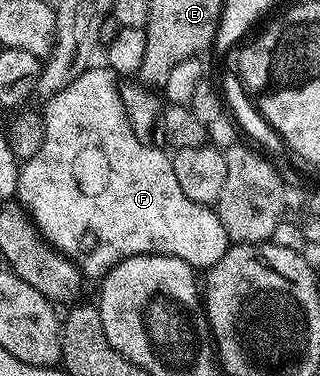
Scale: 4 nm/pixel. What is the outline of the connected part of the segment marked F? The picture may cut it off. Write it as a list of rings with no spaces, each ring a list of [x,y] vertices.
[[[89,67],[80,77],[72,77],[71,82],[52,94],[52,101],[43,113],[43,129],[45,139],[41,143],[41,151],[33,155],[29,160],[22,162],[19,170],[19,185],[17,192],[18,204],[30,213],[32,220],[40,227],[40,232],[59,250],[60,253],[71,258],[84,274],[96,273],[102,275],[111,269],[117,263],[121,263],[130,257],[140,257],[146,253],[158,253],[160,257],[176,257],[185,263],[189,263],[196,270],[206,271],[212,265],[216,265],[229,248],[229,238],[225,227],[221,223],[218,212],[210,205],[193,203],[185,191],[181,191],[181,183],[177,183],[177,175],[173,175],[171,166],[171,157],[163,154],[162,148],[154,149],[144,138],[139,137],[129,123],[129,119],[123,110],[123,104],[119,98],[119,85],[117,84],[117,75],[112,69],[106,67]]]

